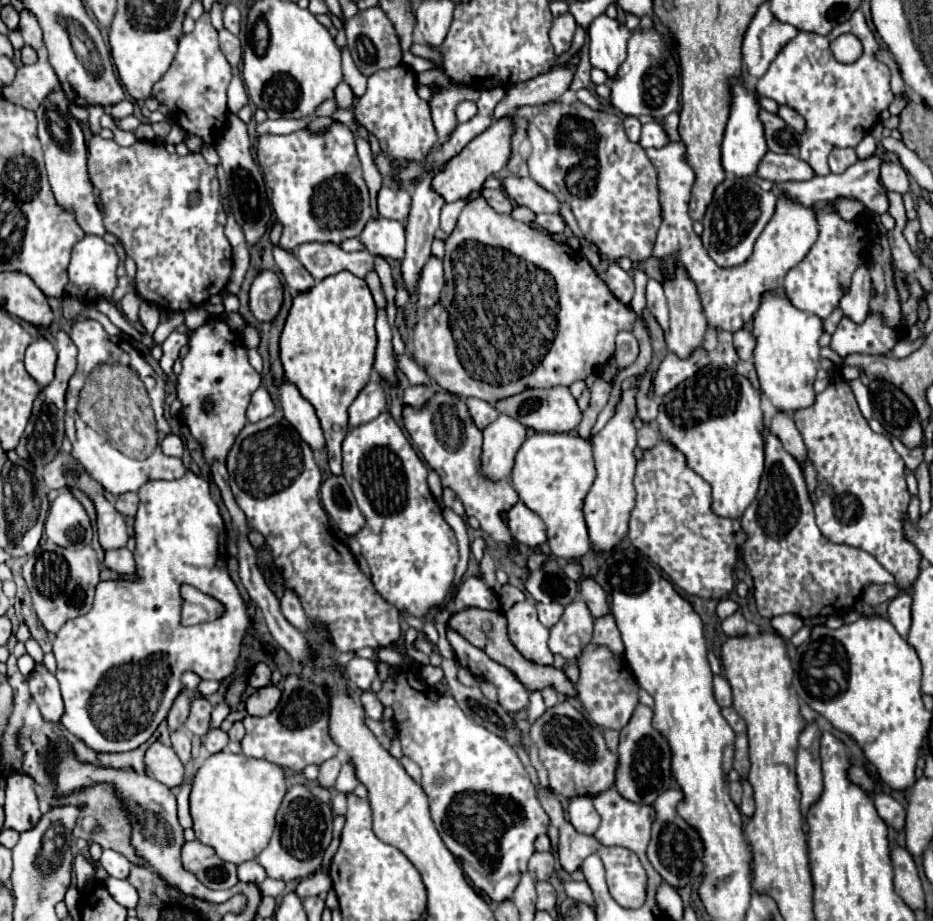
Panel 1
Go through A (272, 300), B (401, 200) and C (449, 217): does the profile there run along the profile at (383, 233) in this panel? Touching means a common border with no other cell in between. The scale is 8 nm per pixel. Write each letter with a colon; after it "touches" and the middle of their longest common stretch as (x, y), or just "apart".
A: apart
B: touches (392, 219)
C: apart

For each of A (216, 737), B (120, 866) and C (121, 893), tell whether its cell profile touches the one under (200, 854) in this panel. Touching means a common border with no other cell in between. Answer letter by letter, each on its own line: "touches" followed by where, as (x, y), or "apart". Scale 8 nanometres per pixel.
A: apart
B: apart
C: apart

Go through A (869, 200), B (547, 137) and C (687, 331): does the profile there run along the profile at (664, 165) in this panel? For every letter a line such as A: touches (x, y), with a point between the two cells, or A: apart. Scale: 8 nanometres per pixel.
A: touches (795, 199)
B: touches (658, 198)
C: touches (696, 290)

